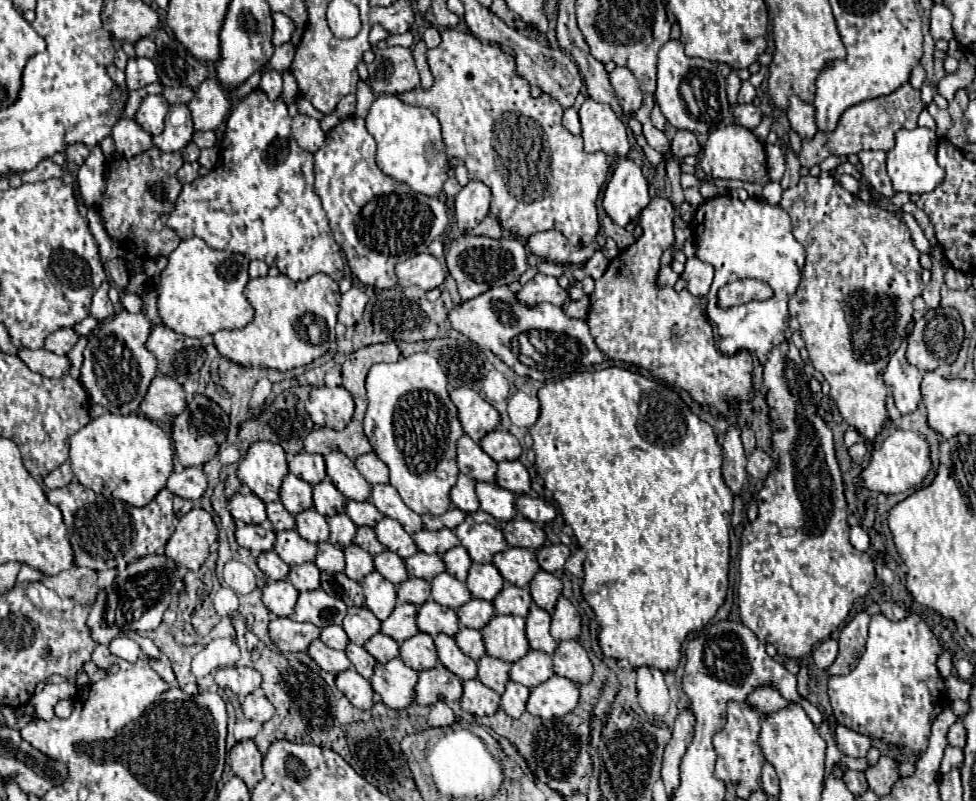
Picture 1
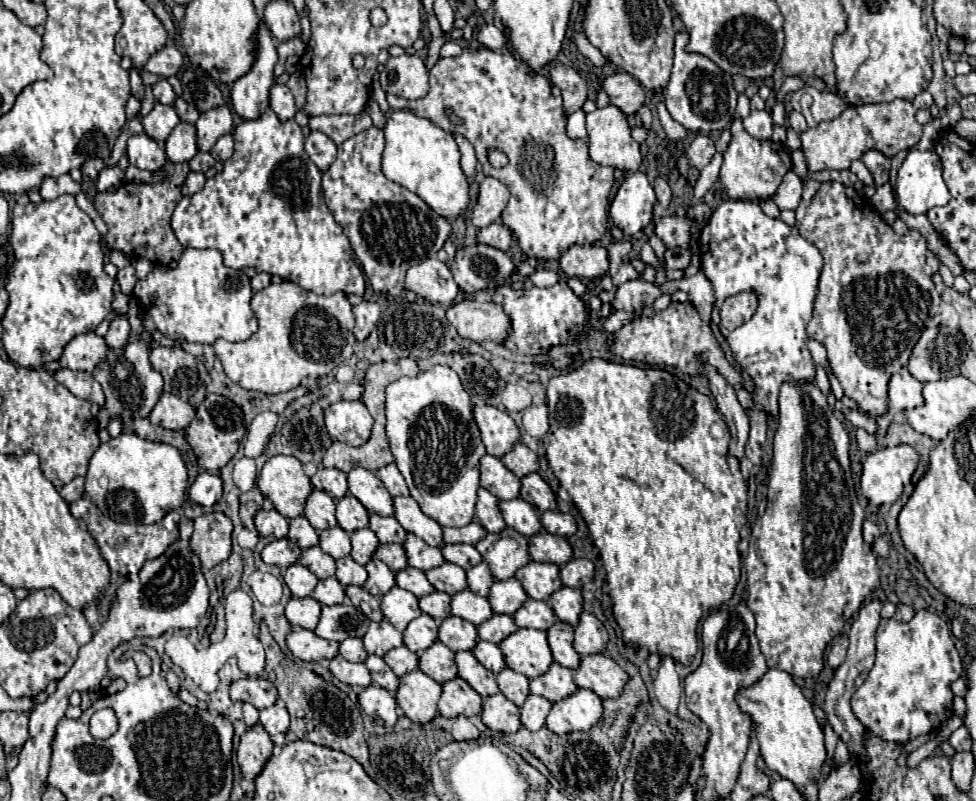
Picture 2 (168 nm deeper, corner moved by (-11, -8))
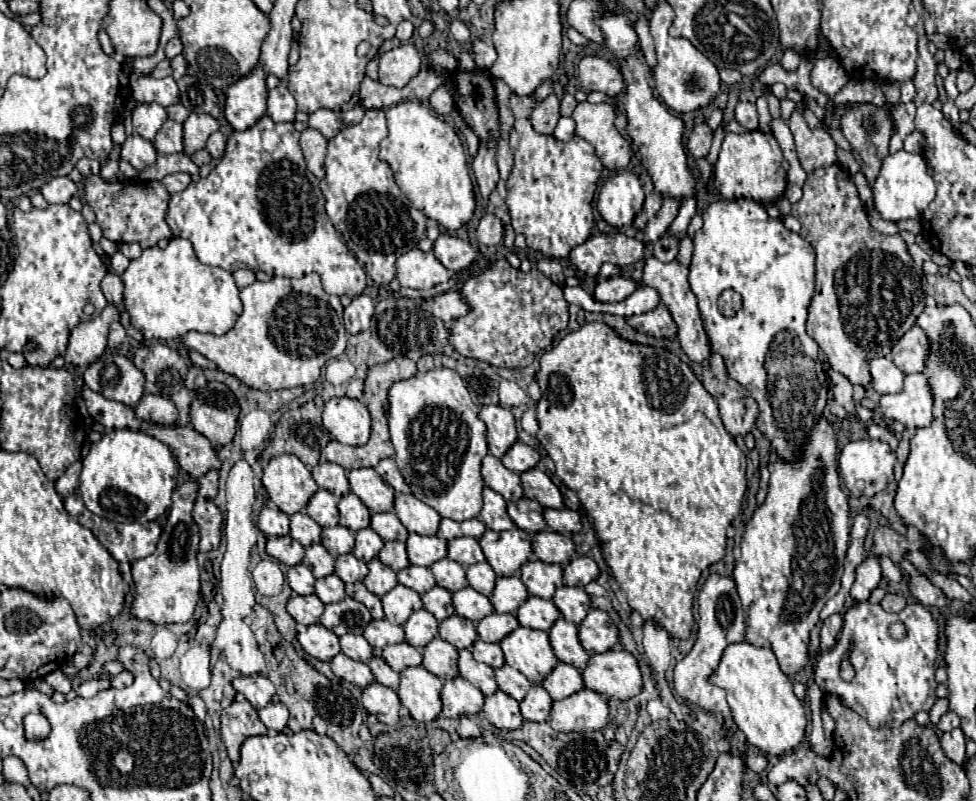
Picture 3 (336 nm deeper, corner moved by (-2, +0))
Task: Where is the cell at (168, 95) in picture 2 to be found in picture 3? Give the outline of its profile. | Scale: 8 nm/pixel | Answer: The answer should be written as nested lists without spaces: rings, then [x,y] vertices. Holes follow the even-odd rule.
[[[167,76],[161,80],[139,78],[137,82],[131,84],[131,90],[133,90],[133,98],[141,104],[143,102],[157,102],[163,108],[167,108],[175,102],[181,102],[179,88],[177,88],[177,82],[173,80],[173,76]]]

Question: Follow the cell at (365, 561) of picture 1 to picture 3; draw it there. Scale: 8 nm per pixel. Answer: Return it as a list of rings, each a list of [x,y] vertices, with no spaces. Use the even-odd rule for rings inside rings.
[[[371,560],[369,564],[369,574],[365,576],[363,584],[377,596],[387,594],[391,588],[397,586],[397,572],[391,570],[389,566],[385,566],[381,560]]]

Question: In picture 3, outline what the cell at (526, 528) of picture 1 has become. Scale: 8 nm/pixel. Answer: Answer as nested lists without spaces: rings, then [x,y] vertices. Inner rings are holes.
[[[543,530],[533,536],[533,552],[539,560],[567,564],[575,554],[575,544],[569,536],[563,536],[553,530]]]

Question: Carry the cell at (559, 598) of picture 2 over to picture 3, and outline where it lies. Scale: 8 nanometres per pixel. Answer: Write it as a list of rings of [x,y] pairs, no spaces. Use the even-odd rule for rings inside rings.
[[[561,586],[555,592],[553,602],[559,608],[561,616],[569,622],[575,622],[575,624],[583,622],[583,618],[587,616],[587,610],[591,610],[591,598],[583,588]]]

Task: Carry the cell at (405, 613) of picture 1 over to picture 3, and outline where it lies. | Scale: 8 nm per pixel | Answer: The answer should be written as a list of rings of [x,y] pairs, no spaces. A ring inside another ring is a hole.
[[[417,610],[407,622],[405,622],[405,640],[415,646],[415,648],[423,648],[427,646],[439,630],[439,622],[435,620],[435,616],[427,610]]]

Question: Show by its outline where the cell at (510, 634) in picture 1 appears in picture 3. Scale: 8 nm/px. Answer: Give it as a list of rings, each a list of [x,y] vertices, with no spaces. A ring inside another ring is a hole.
[[[519,626],[503,638],[499,646],[505,654],[505,662],[535,684],[543,682],[543,678],[547,678],[547,674],[551,674],[551,670],[559,664],[555,652],[551,650],[549,634],[541,630]]]

